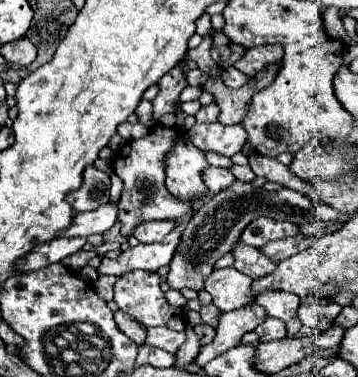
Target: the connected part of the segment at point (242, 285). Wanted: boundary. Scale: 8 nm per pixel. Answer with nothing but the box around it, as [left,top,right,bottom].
[205,267,253,313]

